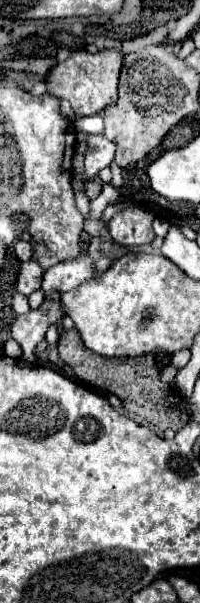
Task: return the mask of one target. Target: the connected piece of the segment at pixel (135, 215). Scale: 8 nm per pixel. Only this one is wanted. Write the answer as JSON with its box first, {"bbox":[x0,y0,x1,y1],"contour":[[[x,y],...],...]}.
{"bbox":[107,206,155,246],"contour":[[[129,206],[111,218],[107,228],[115,242],[123,246],[141,246],[149,244],[155,238],[155,232],[151,228],[153,220],[155,220],[153,212],[141,206]]]}

